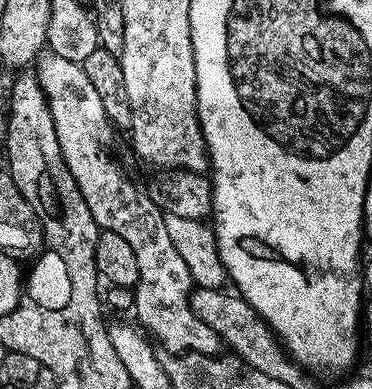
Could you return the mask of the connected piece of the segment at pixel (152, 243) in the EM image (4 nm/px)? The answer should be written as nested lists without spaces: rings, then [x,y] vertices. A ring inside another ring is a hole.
[[[50,51],[39,54],[38,65],[39,86],[47,96],[49,109],[53,111],[53,127],[57,127],[57,143],[61,143],[61,155],[65,159],[65,167],[69,167],[69,175],[73,175],[85,203],[89,203],[89,211],[95,222],[98,223],[100,230],[108,229],[114,231],[116,235],[121,235],[121,239],[125,239],[129,243],[129,247],[133,247],[133,255],[137,255],[139,282],[133,286],[135,293],[134,320],[160,346],[163,344],[168,349],[166,351],[168,354],[218,354],[220,352],[218,349],[221,349],[218,335],[213,331],[213,327],[205,327],[205,323],[201,323],[201,319],[197,317],[191,306],[193,282],[189,275],[189,267],[185,263],[185,259],[181,259],[177,247],[173,247],[173,239],[169,239],[169,230],[165,227],[163,210],[157,208],[146,192],[142,188],[138,189],[127,178],[126,171],[115,162],[115,157],[111,154],[110,147],[107,146],[111,141],[113,126],[105,113],[104,104],[101,103],[96,88],[93,87],[92,80],[86,75],[80,62],[61,59],[61,55]]]

